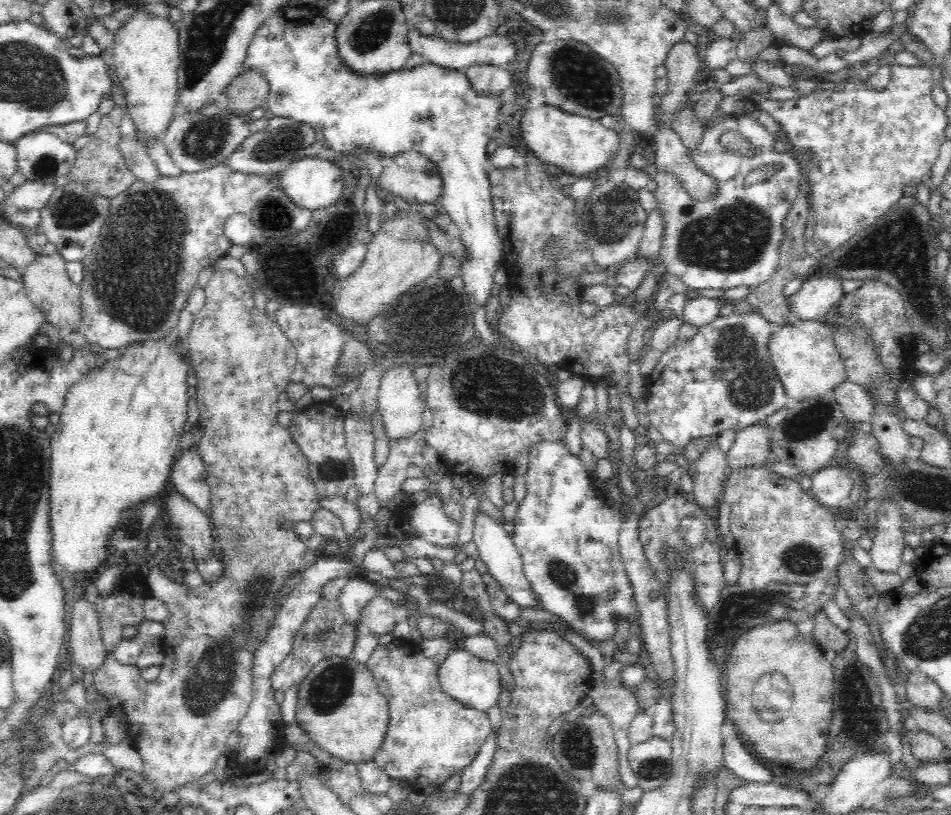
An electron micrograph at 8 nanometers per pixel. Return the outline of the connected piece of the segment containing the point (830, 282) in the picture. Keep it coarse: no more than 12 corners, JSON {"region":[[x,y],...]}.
{"region":[[817,274],[786,297],[788,315],[826,319],[843,295],[838,278]]}

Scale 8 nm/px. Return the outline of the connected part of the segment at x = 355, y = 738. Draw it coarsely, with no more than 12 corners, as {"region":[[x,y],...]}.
{"region":[[321,660],[296,724],[344,763],[374,760],[390,707],[367,663]]}

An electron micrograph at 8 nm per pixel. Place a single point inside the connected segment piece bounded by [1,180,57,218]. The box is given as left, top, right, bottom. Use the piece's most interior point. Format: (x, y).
(33, 194)

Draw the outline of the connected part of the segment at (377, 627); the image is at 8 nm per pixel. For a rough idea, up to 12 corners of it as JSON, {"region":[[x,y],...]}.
{"region":[[376,597],[361,610],[365,632],[390,634],[397,624],[393,603]]}

